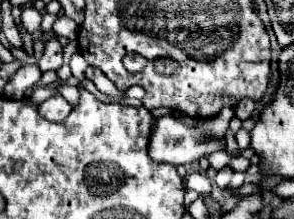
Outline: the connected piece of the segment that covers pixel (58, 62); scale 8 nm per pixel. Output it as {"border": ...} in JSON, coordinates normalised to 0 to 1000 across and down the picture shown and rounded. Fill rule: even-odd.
{"border":[[[180,151],[173,160],[173,178],[153,196],[153,242],[146,242],[146,260],[133,269],[133,315],[153,333],[153,324],[167,324],[167,315],[180,315],[180,324],[194,324],[207,297],[214,297],[214,205],[201,196],[201,178],[194,178],[194,160]]]}

